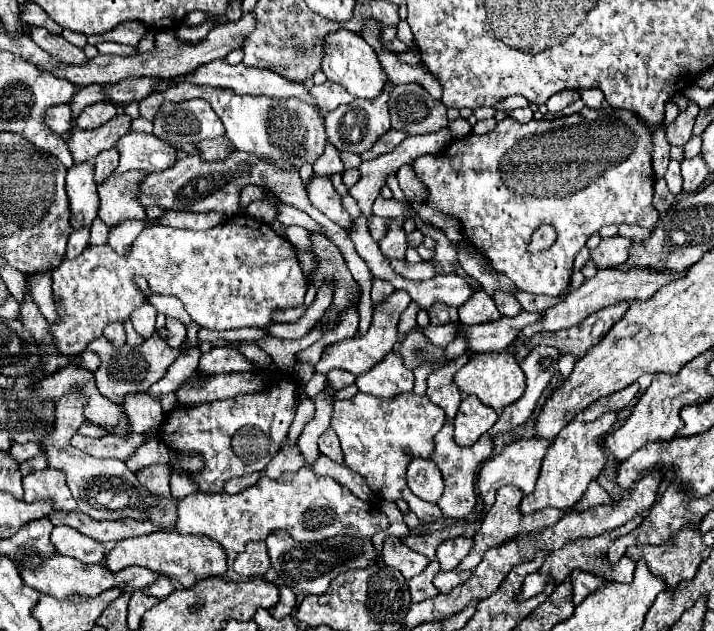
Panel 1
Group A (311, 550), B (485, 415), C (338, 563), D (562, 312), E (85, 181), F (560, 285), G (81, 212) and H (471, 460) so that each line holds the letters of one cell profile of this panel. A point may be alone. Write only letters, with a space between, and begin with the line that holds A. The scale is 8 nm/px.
A C
B
D
E G
F
H

